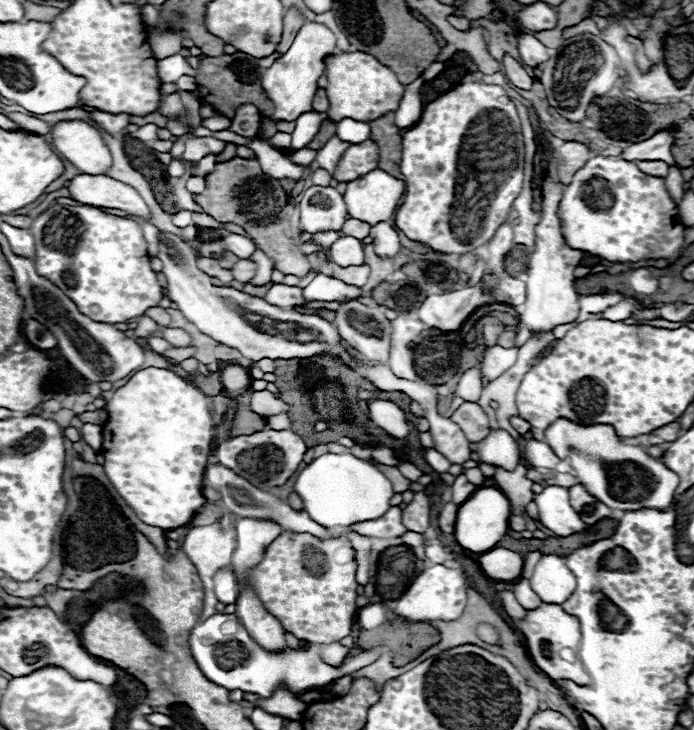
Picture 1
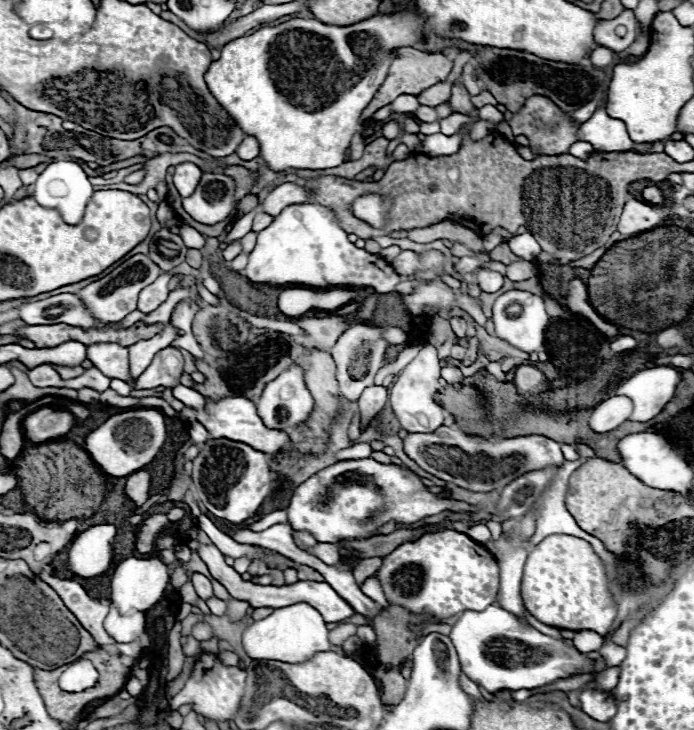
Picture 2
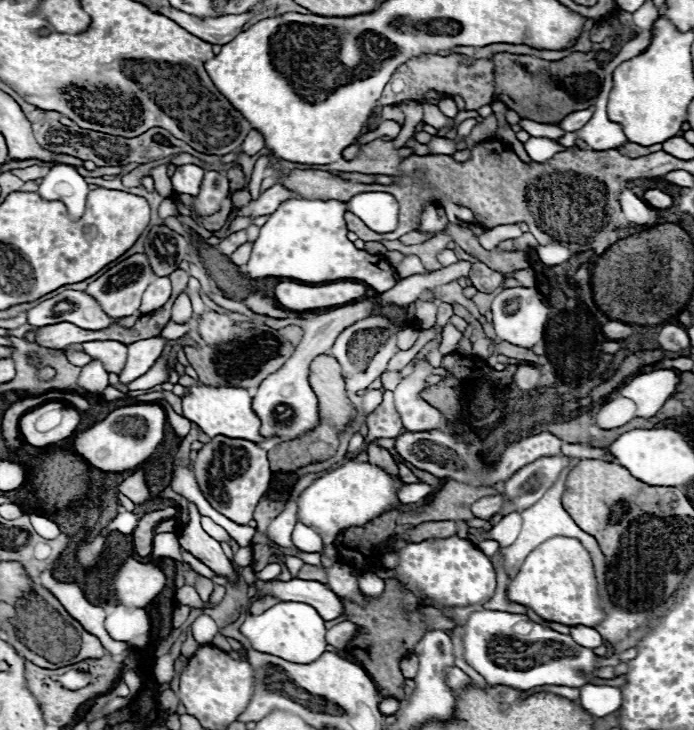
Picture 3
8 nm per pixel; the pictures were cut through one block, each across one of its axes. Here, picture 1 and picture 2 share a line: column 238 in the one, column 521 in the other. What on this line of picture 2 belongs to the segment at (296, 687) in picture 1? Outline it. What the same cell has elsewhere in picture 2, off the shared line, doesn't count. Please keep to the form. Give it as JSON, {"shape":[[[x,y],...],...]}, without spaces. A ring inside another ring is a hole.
{"shape":[[[494,604],[482,612],[466,610],[452,626],[450,638],[456,646],[462,672],[488,692],[540,688],[554,680],[564,680],[578,674],[588,662],[582,652],[570,648],[564,640],[554,640],[552,636],[540,634],[514,614]]]}

